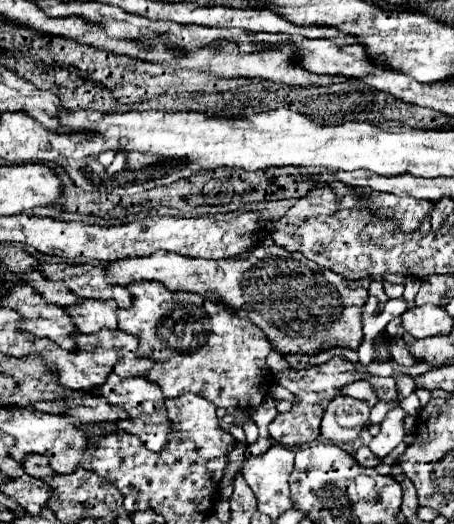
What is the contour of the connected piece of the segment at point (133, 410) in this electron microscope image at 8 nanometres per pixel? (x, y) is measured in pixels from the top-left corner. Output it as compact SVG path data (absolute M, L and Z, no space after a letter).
M111 373L111 377L95 393L103 395L109 403L119 405L129 413L129 419L119 421L117 427L123 429L125 433L137 435L147 449L159 451L167 443L167 437L171 435L171 421L167 421L165 397L163 397L163 391L159 389L159 385L155 385L153 381L145 381L145 377L123 379L123 377L115 377L115 373Z

